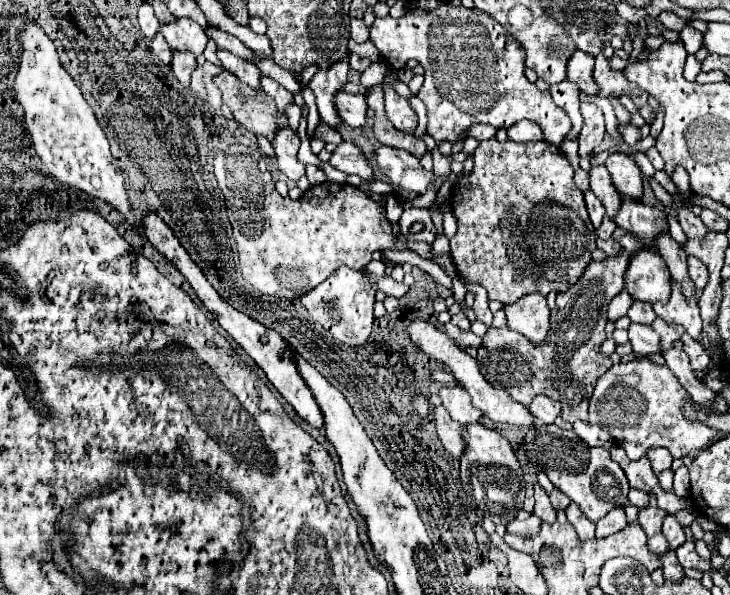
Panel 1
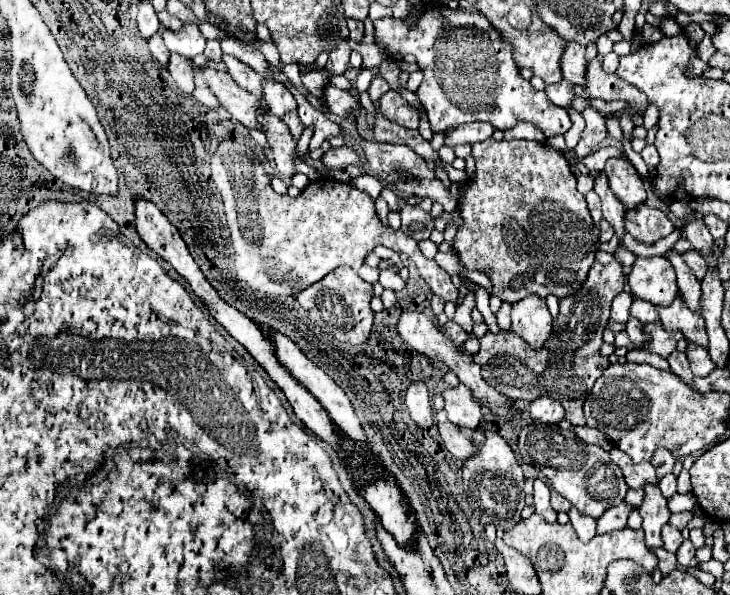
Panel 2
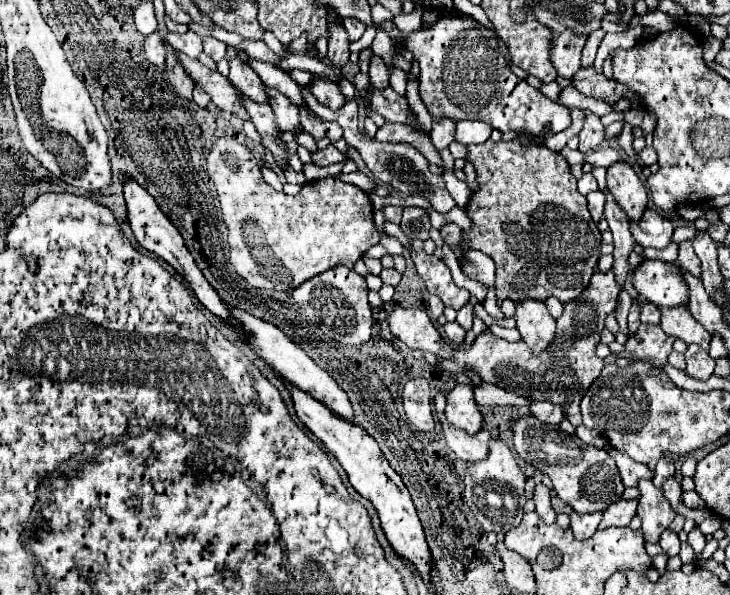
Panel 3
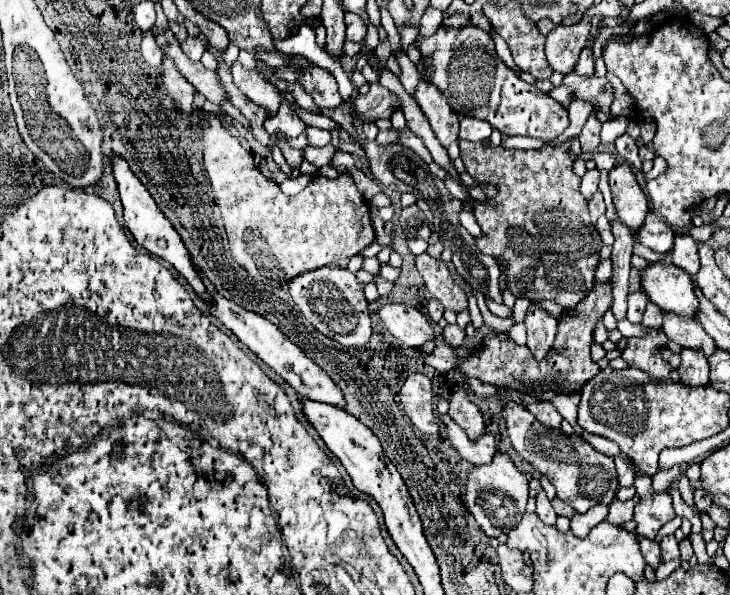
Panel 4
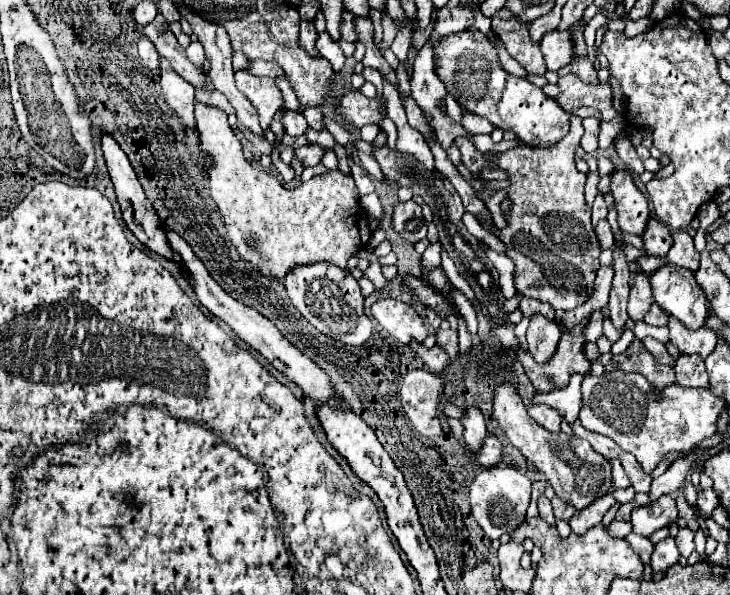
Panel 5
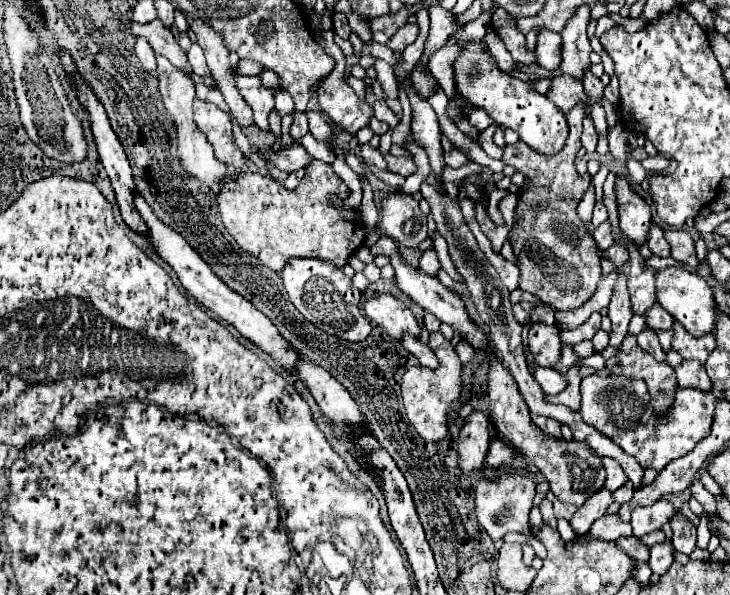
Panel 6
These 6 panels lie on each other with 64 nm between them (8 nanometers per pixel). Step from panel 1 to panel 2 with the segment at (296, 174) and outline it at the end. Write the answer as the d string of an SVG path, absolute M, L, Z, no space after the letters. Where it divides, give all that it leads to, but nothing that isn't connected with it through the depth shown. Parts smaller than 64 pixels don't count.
M262 110L260 112L260 124L264 128L264 134L268 136L268 142L272 144L274 162L276 162L280 174L290 178L294 174L292 156L296 152L296 142L290 136L288 126L280 118L276 118L270 110Z

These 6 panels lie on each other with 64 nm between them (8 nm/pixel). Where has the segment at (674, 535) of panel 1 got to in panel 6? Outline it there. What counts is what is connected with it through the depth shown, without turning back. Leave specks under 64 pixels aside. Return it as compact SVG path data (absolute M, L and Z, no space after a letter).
M670 542L656 544L656 546L650 548L650 560L648 560L648 564L650 564L654 574L658 574L658 576L666 574L672 562L674 562L674 558L672 558L672 544Z

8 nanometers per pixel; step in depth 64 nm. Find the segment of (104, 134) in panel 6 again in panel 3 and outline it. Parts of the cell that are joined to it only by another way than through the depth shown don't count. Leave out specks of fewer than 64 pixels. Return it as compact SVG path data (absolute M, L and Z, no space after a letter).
M130 176L124 178L122 186L124 186L124 200L126 200L126 210L128 210L128 224L130 224L132 232L134 232L134 236L136 236L138 244L140 244L142 248L146 248L148 252L156 254L158 258L162 258L164 262L168 262L182 278L186 278L186 282L188 282L190 288L194 290L196 298L198 298L212 314L216 314L218 318L224 318L224 320L236 324L236 320L234 320L234 318L230 316L230 312L228 312L228 306L220 300L220 296L216 294L216 290L214 290L214 288L206 282L206 278L202 276L202 272L200 272L200 268L196 266L192 254L190 254L188 248L184 246L184 240L182 240L182 236L180 236L180 232L178 232L176 226L168 220L168 216L158 208L158 204L154 202L154 198L152 198L140 184L136 184L136 180L130 178Z

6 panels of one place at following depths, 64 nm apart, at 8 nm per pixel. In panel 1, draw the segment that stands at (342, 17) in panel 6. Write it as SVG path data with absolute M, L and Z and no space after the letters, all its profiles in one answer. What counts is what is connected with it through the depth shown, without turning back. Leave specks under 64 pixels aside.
M350 20L350 30L352 30L352 40L354 42L366 42L368 40L368 26L364 24L364 20Z

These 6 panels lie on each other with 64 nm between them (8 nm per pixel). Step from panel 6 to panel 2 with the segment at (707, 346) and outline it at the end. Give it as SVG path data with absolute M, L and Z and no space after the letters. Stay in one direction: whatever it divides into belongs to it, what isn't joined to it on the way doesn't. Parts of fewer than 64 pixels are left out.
M676 298L666 308L658 306L658 314L660 314L664 330L668 330L668 332L676 332L678 330L678 332L682 332L682 336L688 342L694 342L694 344L700 344L700 346L708 346L708 334L706 334L704 318L700 318L698 314L692 314L680 298Z

